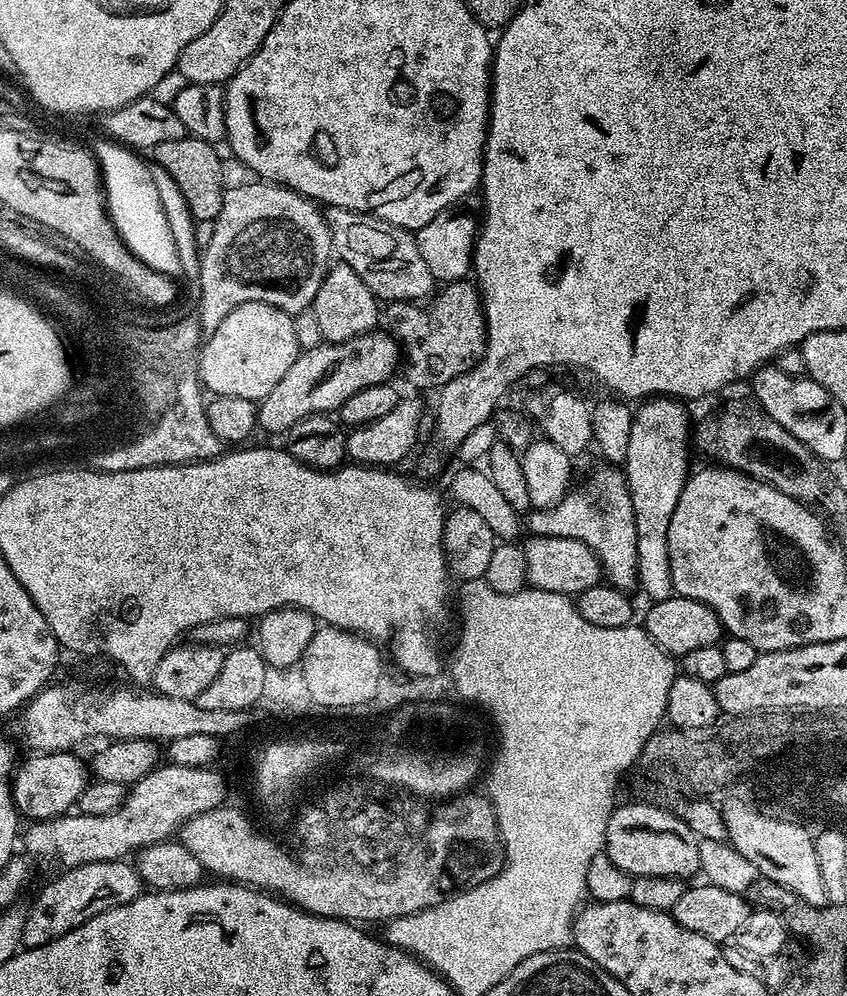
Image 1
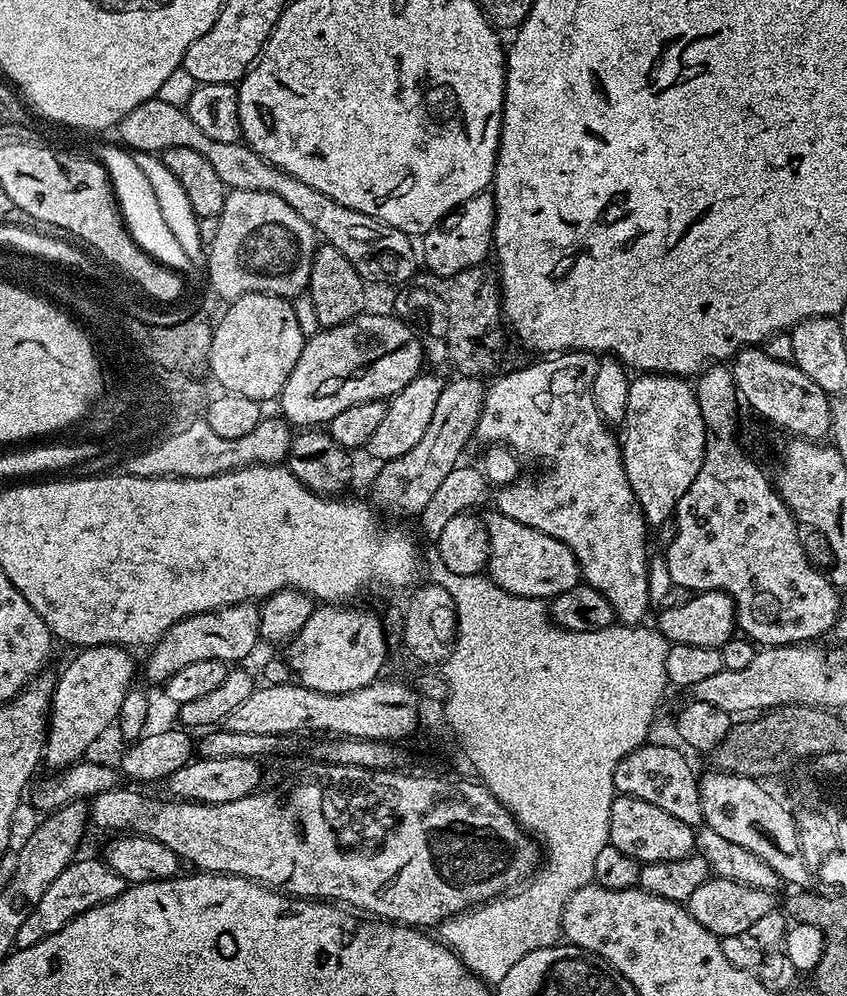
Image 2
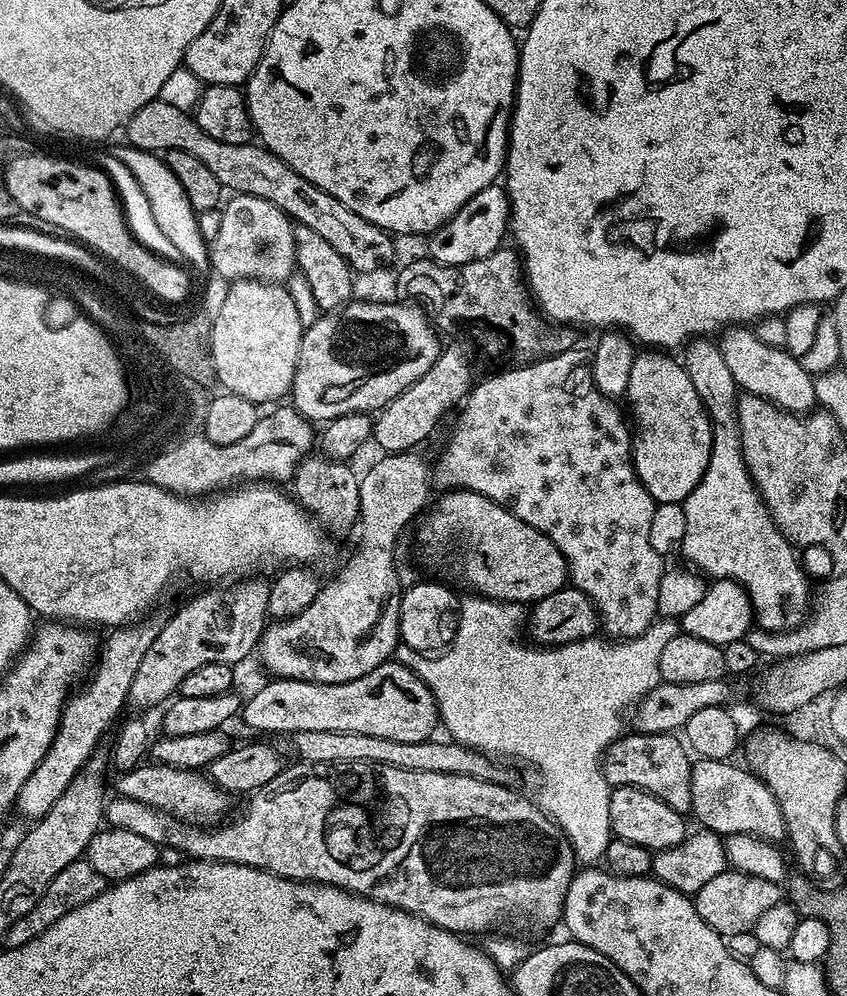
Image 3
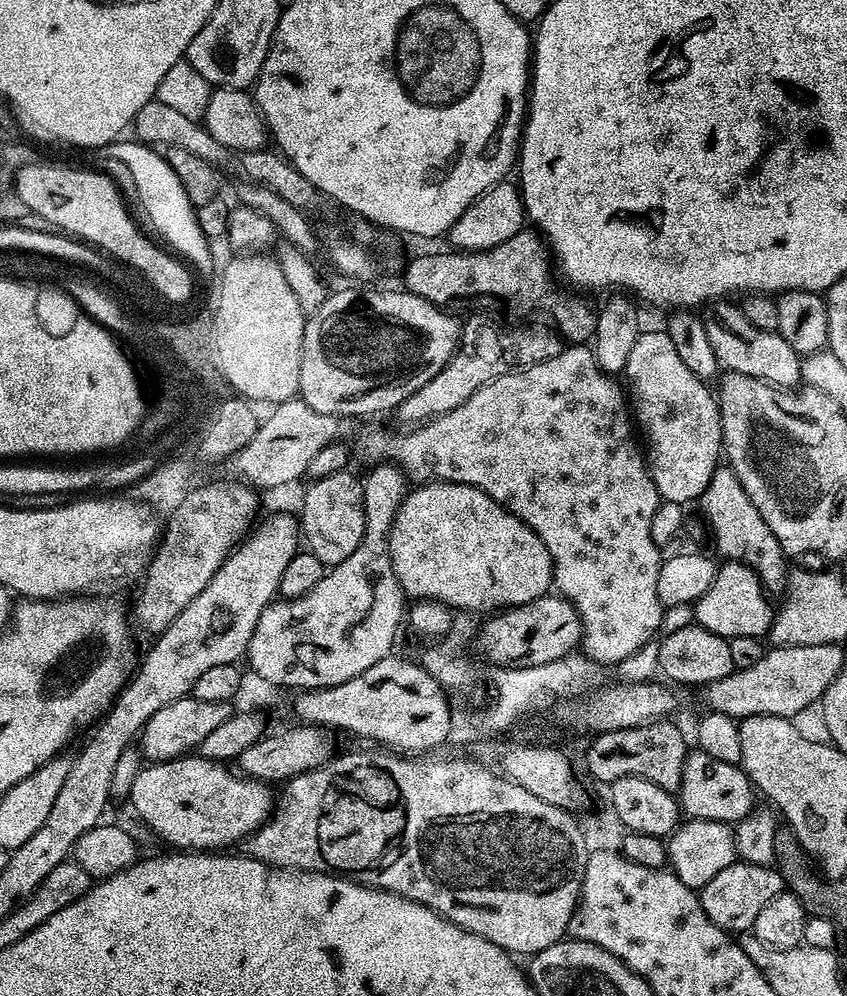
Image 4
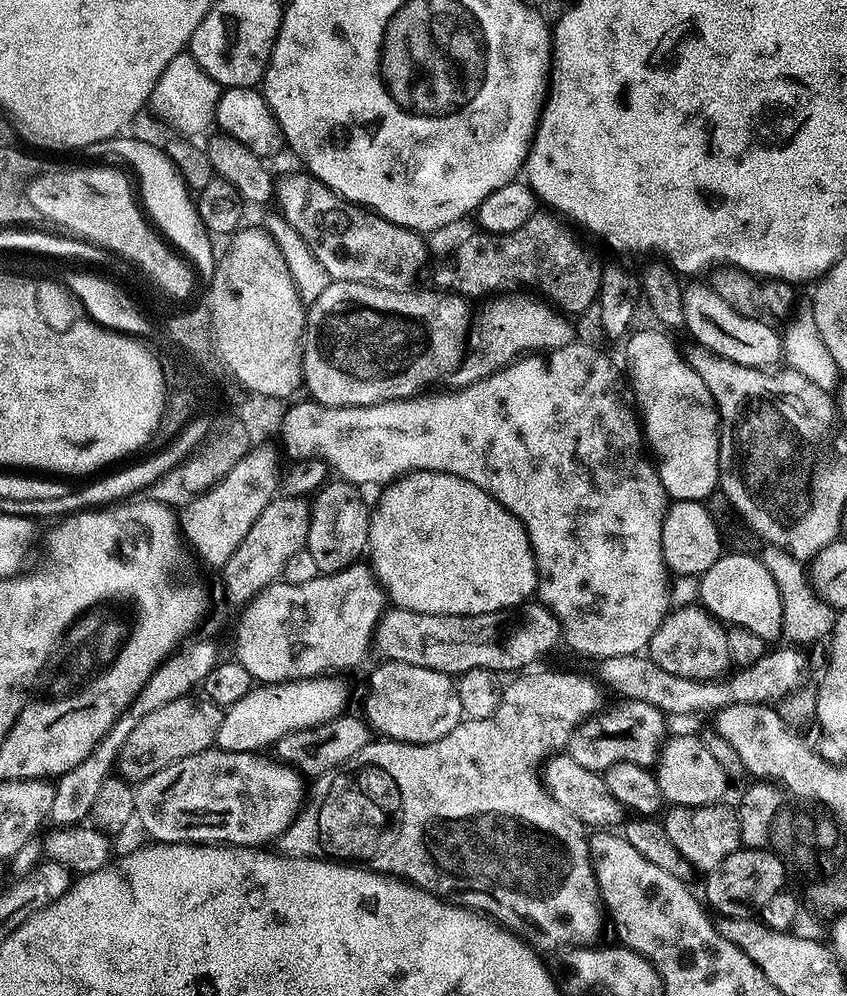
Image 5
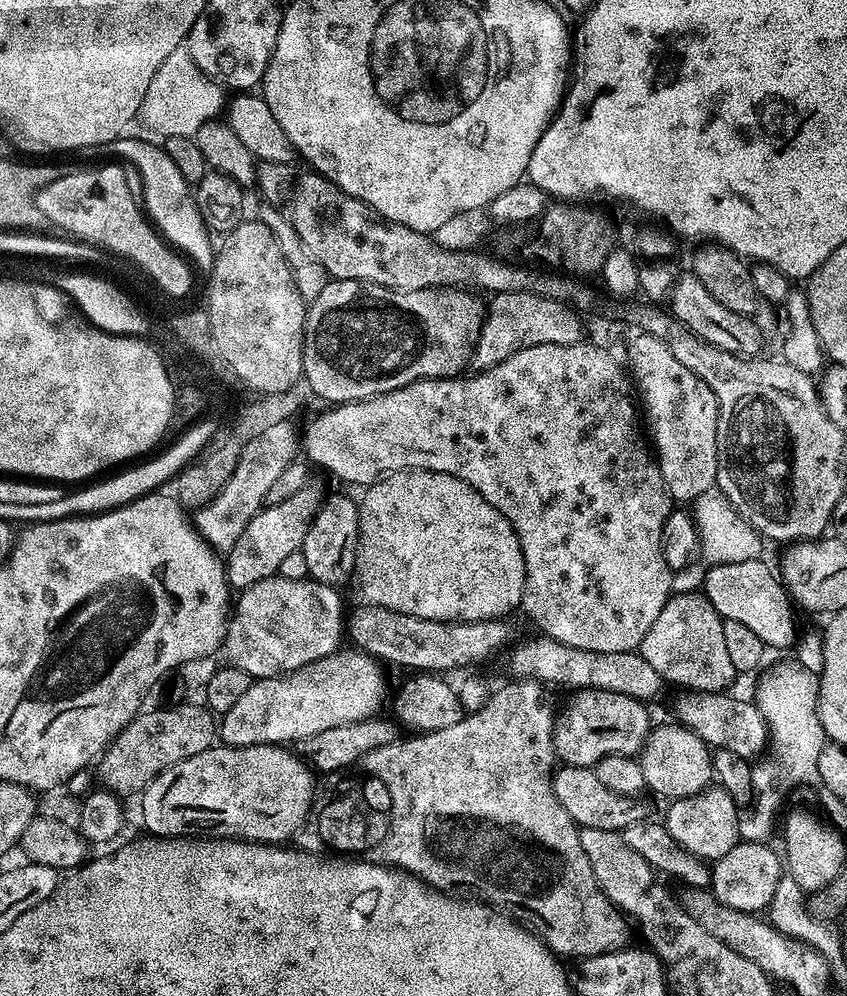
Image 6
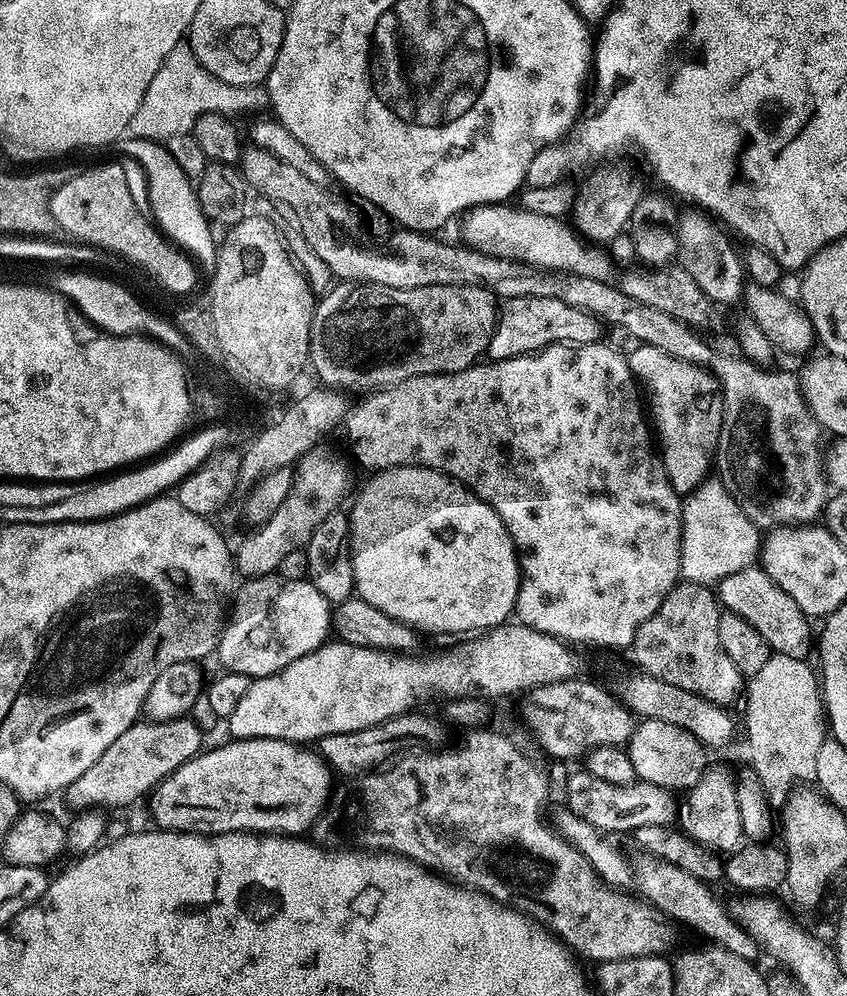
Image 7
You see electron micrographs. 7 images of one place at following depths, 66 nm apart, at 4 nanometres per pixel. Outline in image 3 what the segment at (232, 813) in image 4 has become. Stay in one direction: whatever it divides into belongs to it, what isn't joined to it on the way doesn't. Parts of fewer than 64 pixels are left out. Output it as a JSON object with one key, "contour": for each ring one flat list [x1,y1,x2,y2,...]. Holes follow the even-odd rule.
{"contour":[[144,762,139,767,121,772,116,776,116,792,126,798,134,798,134,802,146,802,146,806,154,806,174,818,183,820,186,824,197,826,215,826,229,815,228,800,229,793,223,792,212,780,209,780,203,771,190,768,170,768,165,764,155,762]]}

